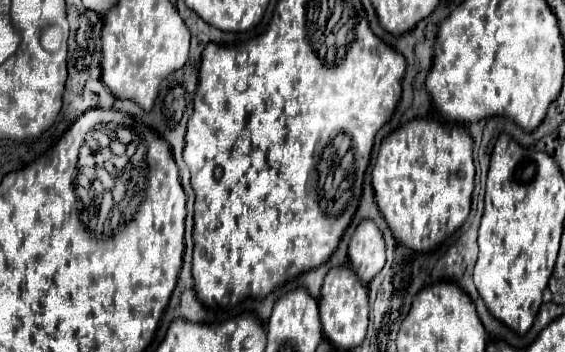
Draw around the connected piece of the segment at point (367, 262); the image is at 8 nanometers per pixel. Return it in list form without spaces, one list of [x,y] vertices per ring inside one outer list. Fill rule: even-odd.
[[[365,219],[359,223],[349,243],[349,261],[353,271],[367,285],[385,265],[385,241],[379,227]]]

